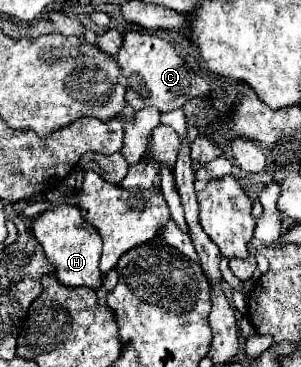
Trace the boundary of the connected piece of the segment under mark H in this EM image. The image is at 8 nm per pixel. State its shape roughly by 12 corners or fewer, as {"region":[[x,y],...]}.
{"region":[[52,205],[32,233],[68,287],[102,287],[102,239],[80,207]]}

